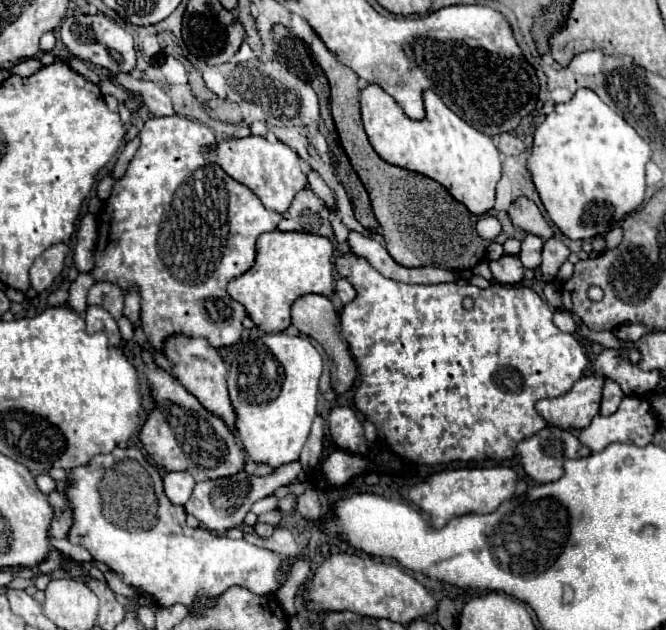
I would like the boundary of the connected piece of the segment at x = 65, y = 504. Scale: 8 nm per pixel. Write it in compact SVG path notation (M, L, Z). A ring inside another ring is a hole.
M50 492L48 494L48 500L52 502L54 510L56 510L56 518L52 520L52 526L50 526L50 534L54 538L68 538L68 532L72 528L72 522L74 522L74 516L72 516L72 504L68 502L66 494L64 492Z

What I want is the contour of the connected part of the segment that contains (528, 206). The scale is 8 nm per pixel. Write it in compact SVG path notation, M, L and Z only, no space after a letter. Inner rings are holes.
M516 198L516 202L512 202L512 206L508 208L508 216L510 216L510 220L512 220L512 224L516 228L522 228L522 230L526 230L530 234L536 234L542 240L552 238L550 224L546 222L540 208L532 200Z

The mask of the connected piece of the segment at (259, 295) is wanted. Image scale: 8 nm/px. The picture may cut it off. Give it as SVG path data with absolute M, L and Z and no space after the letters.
M266 232L258 238L258 256L254 266L228 282L228 294L240 302L252 322L264 332L284 332L290 324L290 306L304 294L334 294L332 280L334 244L316 234L304 232Z

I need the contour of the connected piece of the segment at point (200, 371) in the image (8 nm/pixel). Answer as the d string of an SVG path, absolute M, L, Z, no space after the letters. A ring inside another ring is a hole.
M174 334L170 338L164 340L164 356L172 366L172 374L174 378L190 392L198 398L198 402L206 408L212 410L212 414L224 418L224 422L228 422L230 428L234 428L234 410L228 398L228 390L226 390L226 364L220 358L220 354L216 352L216 348L210 346L210 342L206 338L192 338L192 336L184 336L184 334Z

